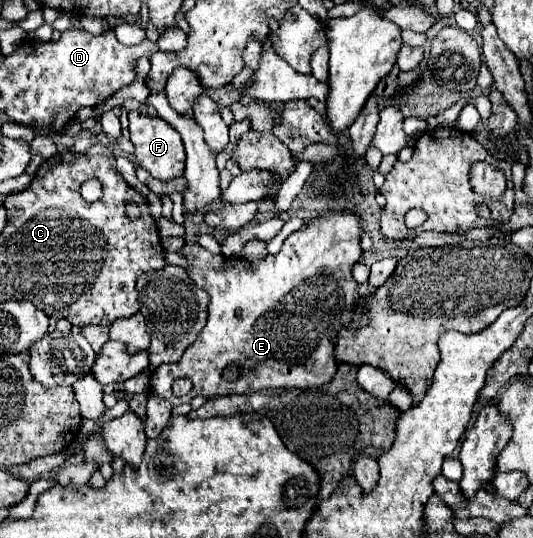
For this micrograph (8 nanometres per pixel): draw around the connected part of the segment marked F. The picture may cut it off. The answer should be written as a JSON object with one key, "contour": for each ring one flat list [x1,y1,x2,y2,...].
{"contour":[[130,111,128,119,130,119,130,127,128,127,130,141,136,147,134,151,136,163,144,167,154,179,160,179,160,181,182,177,184,175,184,145,180,141,180,135,160,117,142,115,140,111]]}

